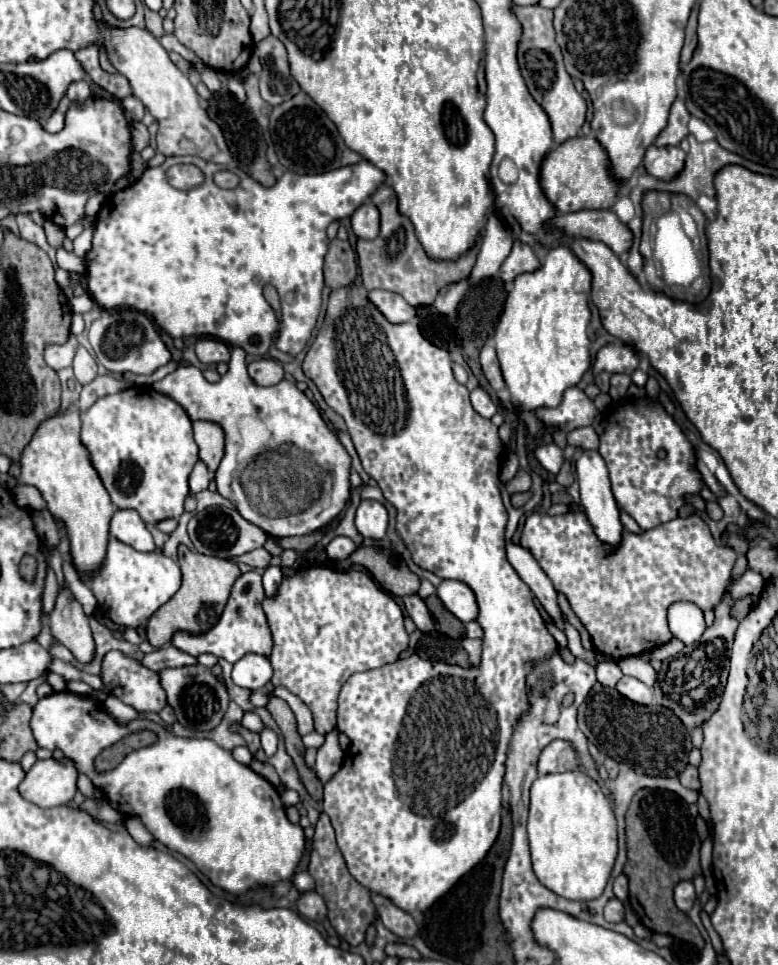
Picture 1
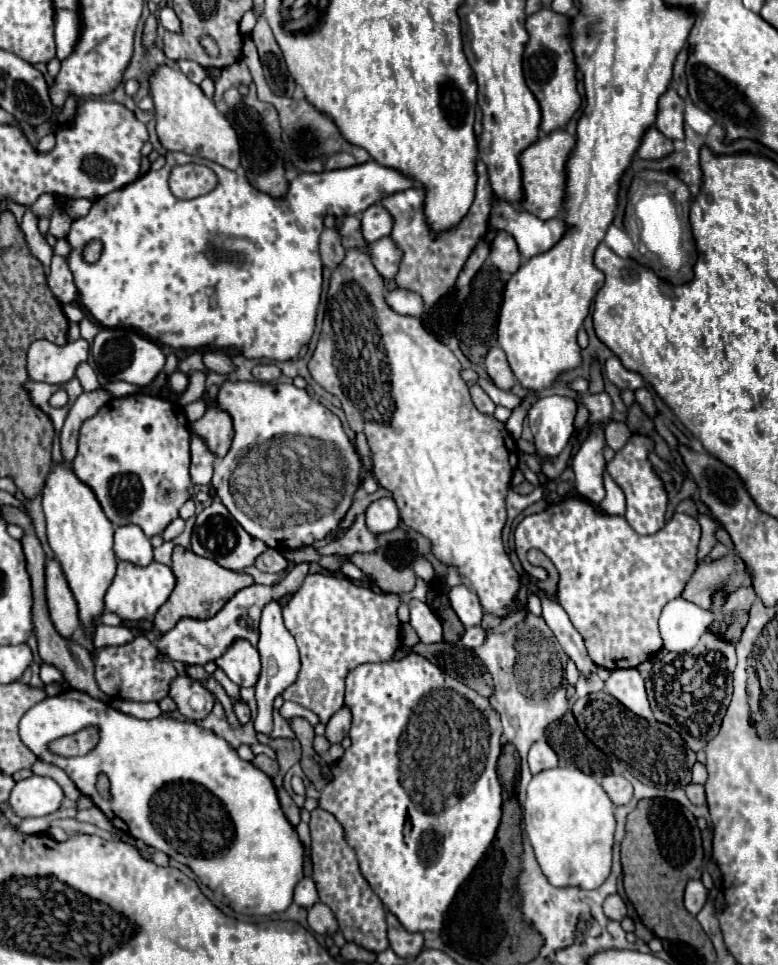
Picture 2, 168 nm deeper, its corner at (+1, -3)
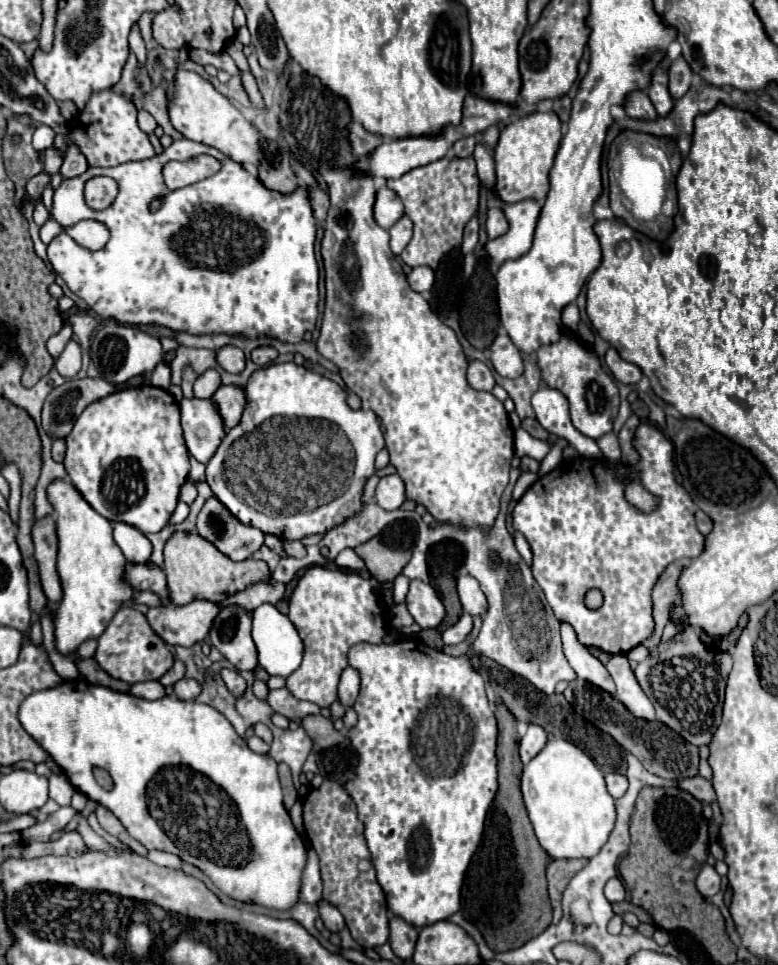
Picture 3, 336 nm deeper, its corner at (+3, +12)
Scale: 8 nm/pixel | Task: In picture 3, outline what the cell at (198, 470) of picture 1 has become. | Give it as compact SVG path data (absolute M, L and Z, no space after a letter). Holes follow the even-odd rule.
M182 398L180 414L190 456L206 464L214 456L226 434L222 428L222 420L218 420L218 412L214 412L214 404L210 404L210 398Z

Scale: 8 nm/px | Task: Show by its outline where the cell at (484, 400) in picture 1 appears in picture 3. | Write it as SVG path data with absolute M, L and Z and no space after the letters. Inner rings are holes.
M472 360L470 366L468 366L468 384L470 384L474 390L492 392L492 388L494 388L496 382L494 382L494 378L492 378L490 368L488 368L484 362Z

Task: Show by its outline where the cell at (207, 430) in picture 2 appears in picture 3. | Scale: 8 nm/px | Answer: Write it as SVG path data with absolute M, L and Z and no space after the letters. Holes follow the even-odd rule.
M220 386L212 394L212 402L218 406L224 428L228 432L230 428L234 428L238 424L238 420L242 416L242 408L246 404L246 398L244 398L244 390L238 386Z

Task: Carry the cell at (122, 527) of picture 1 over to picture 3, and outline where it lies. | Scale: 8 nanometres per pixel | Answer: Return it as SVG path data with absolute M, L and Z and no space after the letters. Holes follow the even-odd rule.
M114 522L114 540L128 562L148 562L152 554L150 540L126 522Z

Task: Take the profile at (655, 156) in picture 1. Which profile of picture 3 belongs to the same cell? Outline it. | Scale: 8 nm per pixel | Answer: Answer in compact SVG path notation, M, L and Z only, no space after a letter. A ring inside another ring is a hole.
M632 92L624 104L624 110L630 118L636 120L658 120L658 114L654 112L654 106L646 92Z

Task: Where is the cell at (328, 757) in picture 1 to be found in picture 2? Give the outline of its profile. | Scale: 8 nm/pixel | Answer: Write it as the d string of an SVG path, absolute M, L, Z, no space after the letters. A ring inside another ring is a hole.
M348 707L336 711L326 725L326 737L330 739L330 743L340 743L348 735L350 723L352 723L352 713L348 711Z

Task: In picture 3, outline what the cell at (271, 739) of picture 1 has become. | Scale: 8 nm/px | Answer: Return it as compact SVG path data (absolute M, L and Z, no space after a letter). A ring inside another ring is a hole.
M262 604L252 614L254 614L252 638L258 648L258 666L264 668L270 676L288 678L302 662L302 640L296 632L294 624L274 604Z

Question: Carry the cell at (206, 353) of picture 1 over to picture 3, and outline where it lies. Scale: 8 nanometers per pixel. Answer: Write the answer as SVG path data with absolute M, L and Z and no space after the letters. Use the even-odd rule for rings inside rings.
M222 346L216 350L216 360L226 372L242 372L244 370L244 352L236 346Z

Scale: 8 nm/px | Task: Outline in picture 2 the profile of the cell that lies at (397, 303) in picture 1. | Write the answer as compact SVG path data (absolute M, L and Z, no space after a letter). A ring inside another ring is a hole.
M396 289L396 291L390 291L386 295L386 301L388 305L400 313L400 315L414 315L414 317L420 317L422 311L424 311L424 301L420 299L420 295L416 295L414 291L404 291L404 289Z

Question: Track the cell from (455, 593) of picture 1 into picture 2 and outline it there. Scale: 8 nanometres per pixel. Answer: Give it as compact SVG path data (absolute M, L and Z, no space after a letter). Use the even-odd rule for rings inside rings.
M458 585L458 587L450 589L448 597L450 597L452 609L456 611L456 615L464 623L464 627L474 627L482 621L482 607L472 589L468 589L466 585Z

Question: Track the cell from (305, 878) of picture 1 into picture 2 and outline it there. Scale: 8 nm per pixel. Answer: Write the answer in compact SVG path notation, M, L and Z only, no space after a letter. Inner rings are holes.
M304 877L294 891L294 903L308 909L312 907L312 903L318 903L318 893L316 893L316 885L310 877Z

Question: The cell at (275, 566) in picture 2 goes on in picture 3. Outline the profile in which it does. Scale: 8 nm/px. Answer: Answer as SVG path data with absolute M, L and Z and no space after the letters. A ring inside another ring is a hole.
M282 540L282 546L284 546L284 552L292 558L302 558L306 554L306 548L298 542L298 540Z

